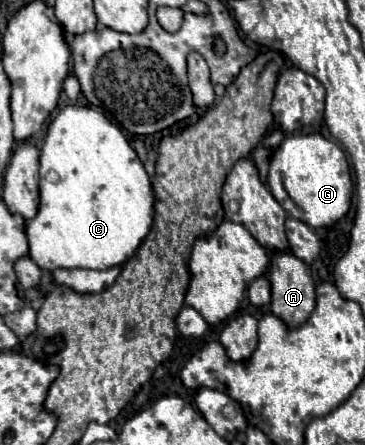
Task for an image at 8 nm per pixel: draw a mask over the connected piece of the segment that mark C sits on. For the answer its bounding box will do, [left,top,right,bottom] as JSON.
[27,106,153,270]

